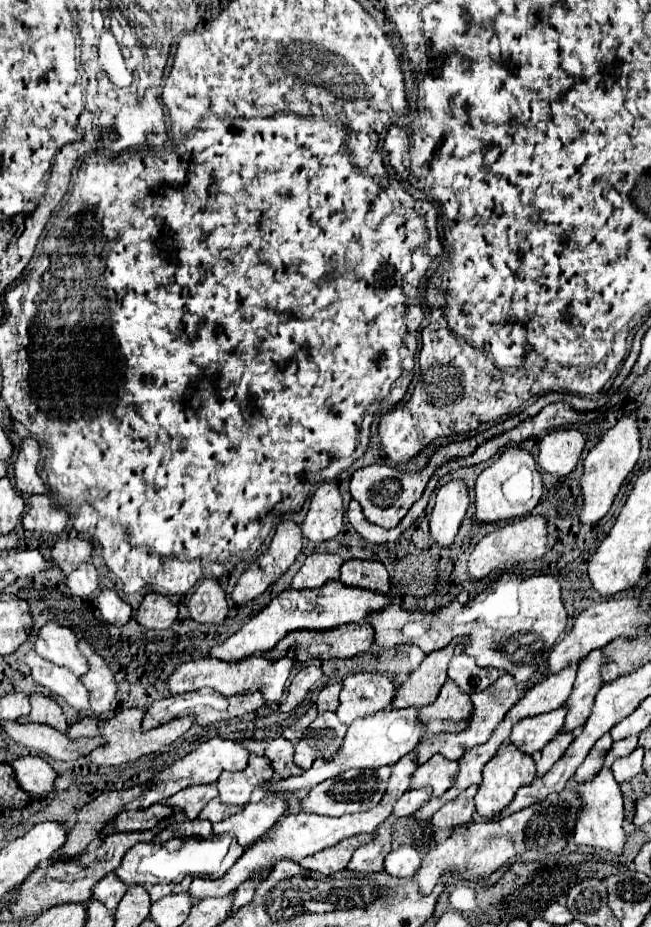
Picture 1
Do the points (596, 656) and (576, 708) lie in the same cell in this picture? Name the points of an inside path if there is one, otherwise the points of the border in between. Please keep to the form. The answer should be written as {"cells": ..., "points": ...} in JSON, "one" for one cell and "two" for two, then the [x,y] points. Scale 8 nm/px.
{"cells":"one","points":[[589,683],[575,701]]}

